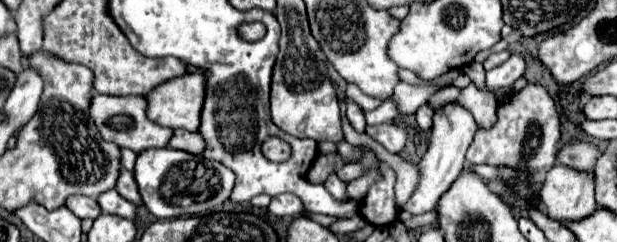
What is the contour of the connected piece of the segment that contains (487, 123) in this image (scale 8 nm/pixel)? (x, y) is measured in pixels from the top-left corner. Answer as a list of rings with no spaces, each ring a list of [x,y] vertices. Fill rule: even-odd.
[[[474,84],[464,88],[454,104],[458,104],[458,106],[466,108],[468,112],[472,112],[478,128],[488,130],[490,126],[494,126],[496,110],[498,110],[496,98],[492,94],[488,94],[488,92],[480,92]]]

